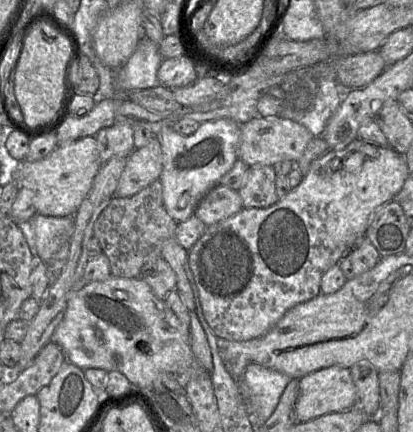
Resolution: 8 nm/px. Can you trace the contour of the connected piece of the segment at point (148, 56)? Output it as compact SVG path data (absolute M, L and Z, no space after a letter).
M145 34L125 65L116 70L117 87L129 91L161 85L157 73L162 61L159 47Z

